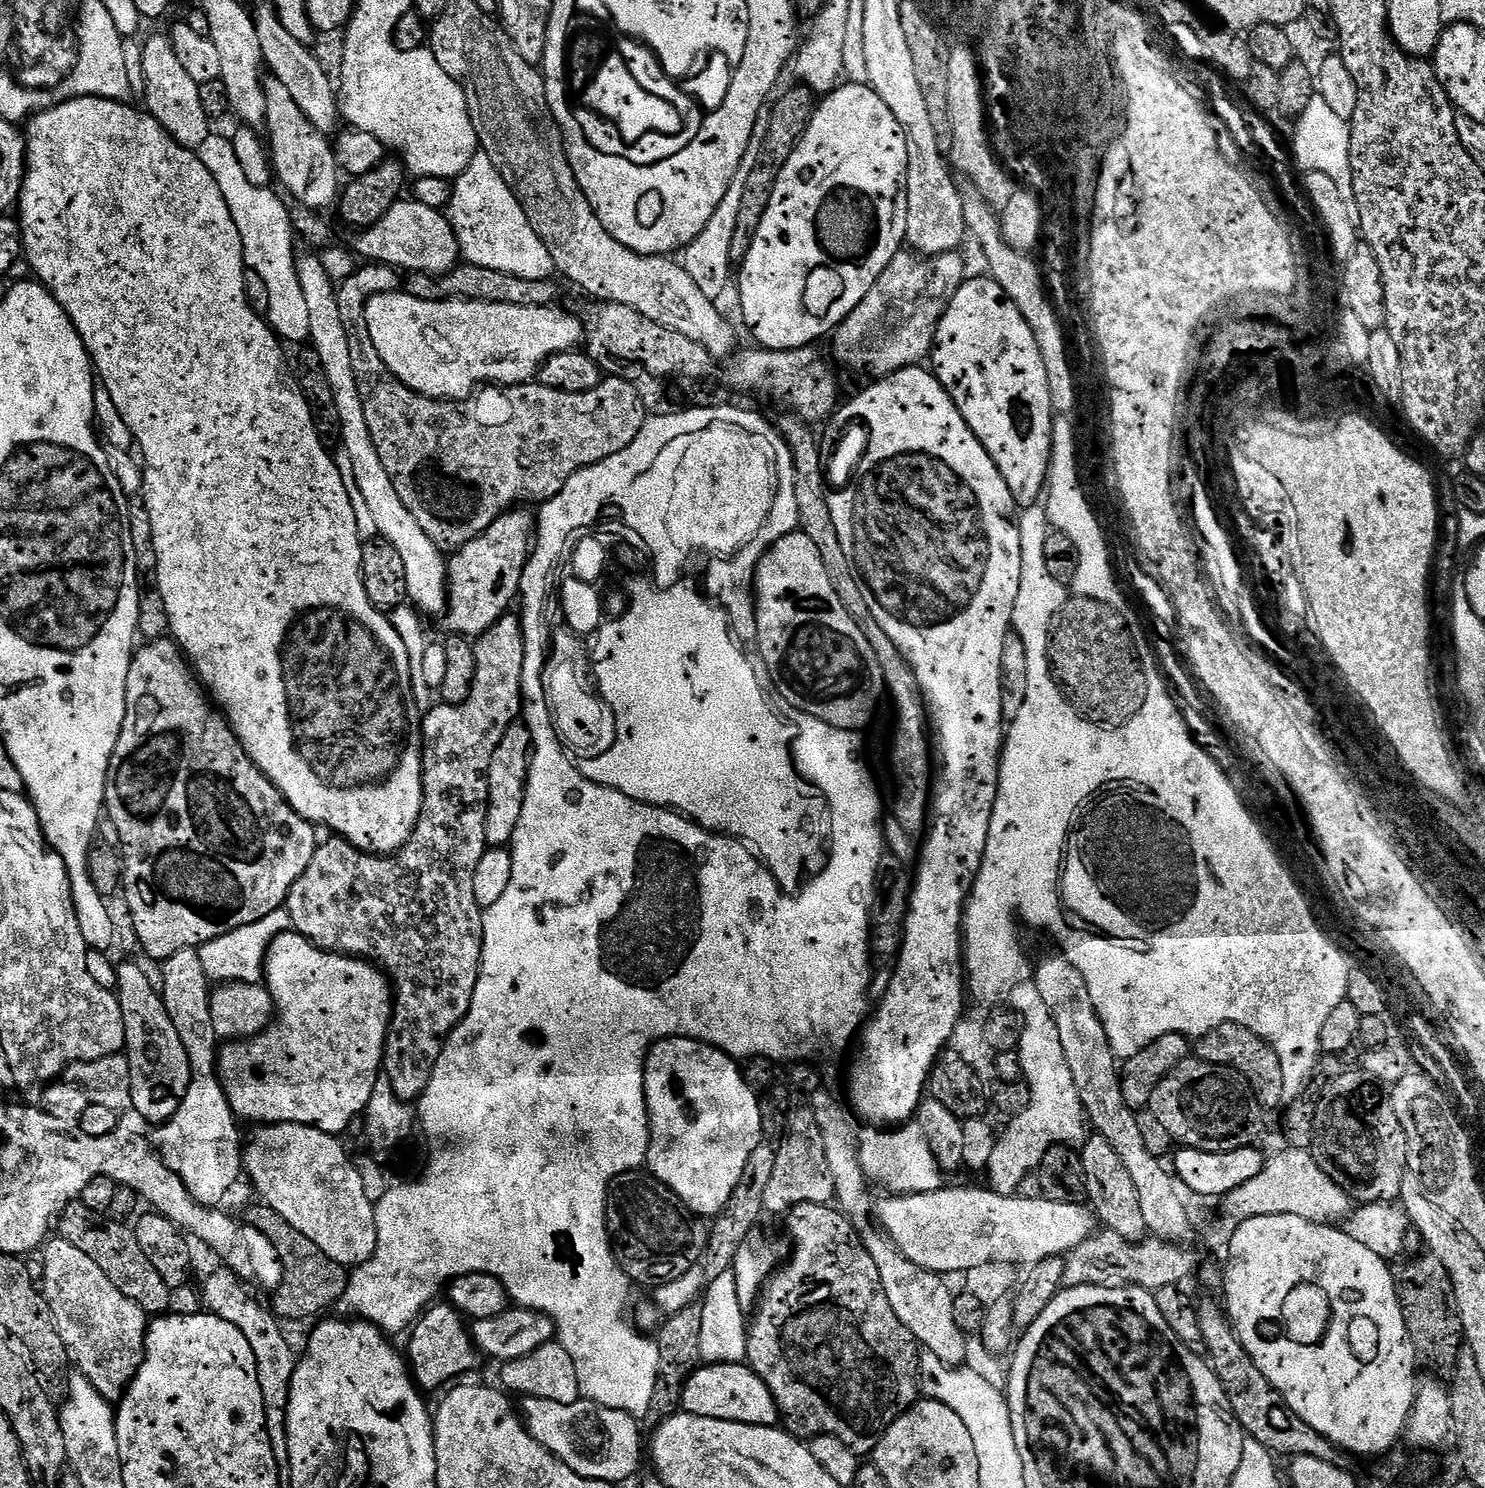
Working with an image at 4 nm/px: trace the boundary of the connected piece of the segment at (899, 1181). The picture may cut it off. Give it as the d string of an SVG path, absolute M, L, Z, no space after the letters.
M909 1122L895 1130L885 1130L880 1126L868 1126L858 1136L862 1170L873 1185L881 1184L892 1194L913 1192L937 1192L942 1187L940 1171L942 1165L932 1153L928 1136L919 1123Z

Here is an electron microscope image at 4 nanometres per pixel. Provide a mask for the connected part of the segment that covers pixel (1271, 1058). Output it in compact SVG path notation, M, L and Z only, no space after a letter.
M1223 1024L1199 1037L1194 1044L1195 1059L1211 1064L1221 1064L1239 1072L1252 1086L1261 1109L1276 1108L1285 1101L1284 1071L1278 1054L1258 1034L1246 1030L1237 1024Z

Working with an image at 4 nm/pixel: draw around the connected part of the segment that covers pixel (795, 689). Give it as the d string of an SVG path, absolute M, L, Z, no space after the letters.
M801 530L788 532L781 540L773 540L772 548L761 558L760 564L754 571L754 595L756 598L756 618L757 618L757 642L761 647L762 658L765 659L766 669L769 671L769 681L771 686L776 687L776 692L792 708L797 708L797 713L813 716L830 726L838 726L842 730L851 732L860 732L876 716L876 707L880 704L880 699L886 696L886 687L884 685L885 665L880 665L880 660L876 657L877 649L872 645L863 634L859 626L850 618L842 606L841 599L834 594L832 583L829 581L829 575L826 574L825 563L822 562L822 556L818 552L818 547L810 540L807 534Z

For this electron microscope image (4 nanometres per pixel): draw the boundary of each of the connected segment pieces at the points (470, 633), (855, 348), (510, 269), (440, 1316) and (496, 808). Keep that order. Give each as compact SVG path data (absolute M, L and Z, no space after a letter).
M509 510L499 516L492 525L484 531L484 535L476 536L466 546L451 553L447 561L448 566L448 632L465 638L479 638L498 618L513 607L520 591L520 579L524 564L528 560L530 551L530 533L534 528L534 516L528 512Z
M908 250L897 252L890 266L867 294L851 305L852 313L847 313L834 330L831 359L852 372L872 376L868 378L893 376L898 370L927 361L936 342L936 326L966 279L960 255L954 251L925 258Z
M478 150L464 173L455 177L452 188L452 201L446 215L460 243L460 255L467 263L502 270L502 274L514 274L514 278L553 279L556 264L550 258L550 250L546 250L518 198L510 186L506 186L494 162L490 162L490 154Z
M435 1303L416 1321L411 1329L408 1344L408 1358L419 1384L426 1390L436 1390L440 1386L455 1380L472 1371L480 1359L479 1351L472 1341L463 1315L451 1303Z
M514 722L506 730L502 742L494 750L488 775L488 817L486 838L494 849L511 845L512 835L518 826L518 818L524 805L524 791L528 785L528 766L532 759L532 731L527 723Z

